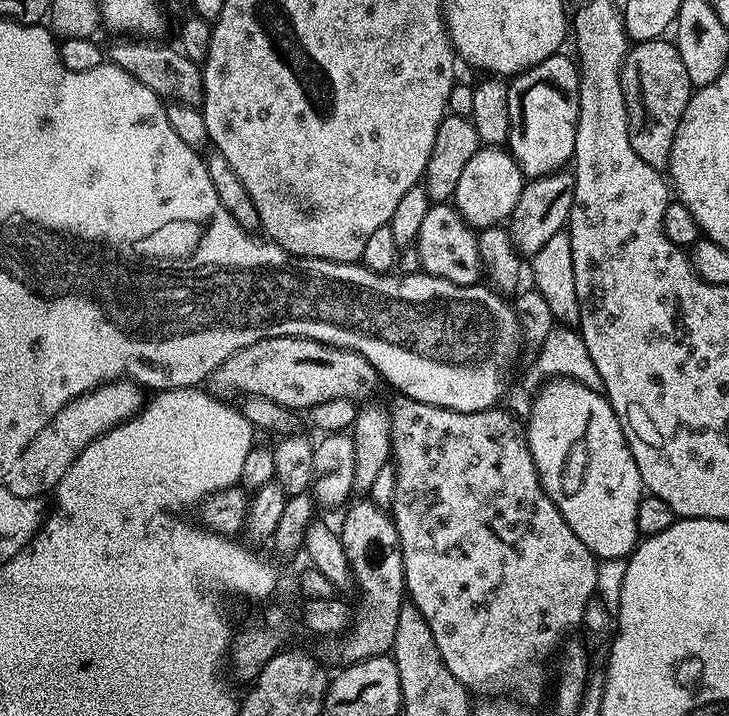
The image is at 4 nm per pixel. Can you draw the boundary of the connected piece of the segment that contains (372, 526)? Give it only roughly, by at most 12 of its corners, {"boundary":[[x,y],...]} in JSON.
{"boundary":[[371,498],[338,531],[372,612],[348,662],[389,655],[406,604],[396,523]]}

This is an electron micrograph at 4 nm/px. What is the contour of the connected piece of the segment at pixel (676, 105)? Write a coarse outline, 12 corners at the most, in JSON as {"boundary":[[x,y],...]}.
{"boundary":[[633,43],[620,70],[628,137],[667,169],[694,91],[675,43]]}

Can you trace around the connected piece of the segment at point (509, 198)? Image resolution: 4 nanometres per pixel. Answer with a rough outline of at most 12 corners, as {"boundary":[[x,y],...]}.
{"boundary":[[481,146],[454,207],[477,230],[503,225],[526,177],[511,152]]}

